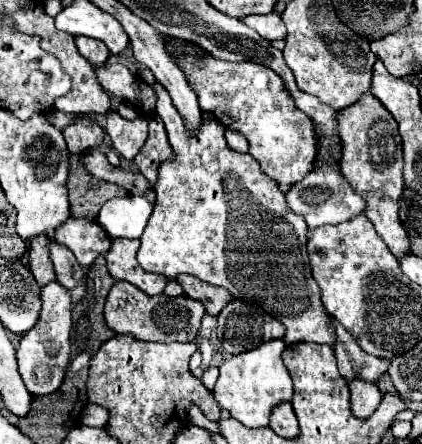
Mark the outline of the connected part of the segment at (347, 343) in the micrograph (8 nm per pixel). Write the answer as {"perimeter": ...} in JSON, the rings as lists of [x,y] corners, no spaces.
{"perimeter":[[[330,317],[330,323],[334,325],[334,331],[336,331],[334,353],[336,353],[338,369],[342,377],[346,381],[350,381],[352,377],[360,377],[366,381],[378,381],[378,377],[388,369],[386,361],[362,351],[358,343],[354,341],[354,337],[342,325],[338,325],[338,321],[334,321],[332,317]]]}

